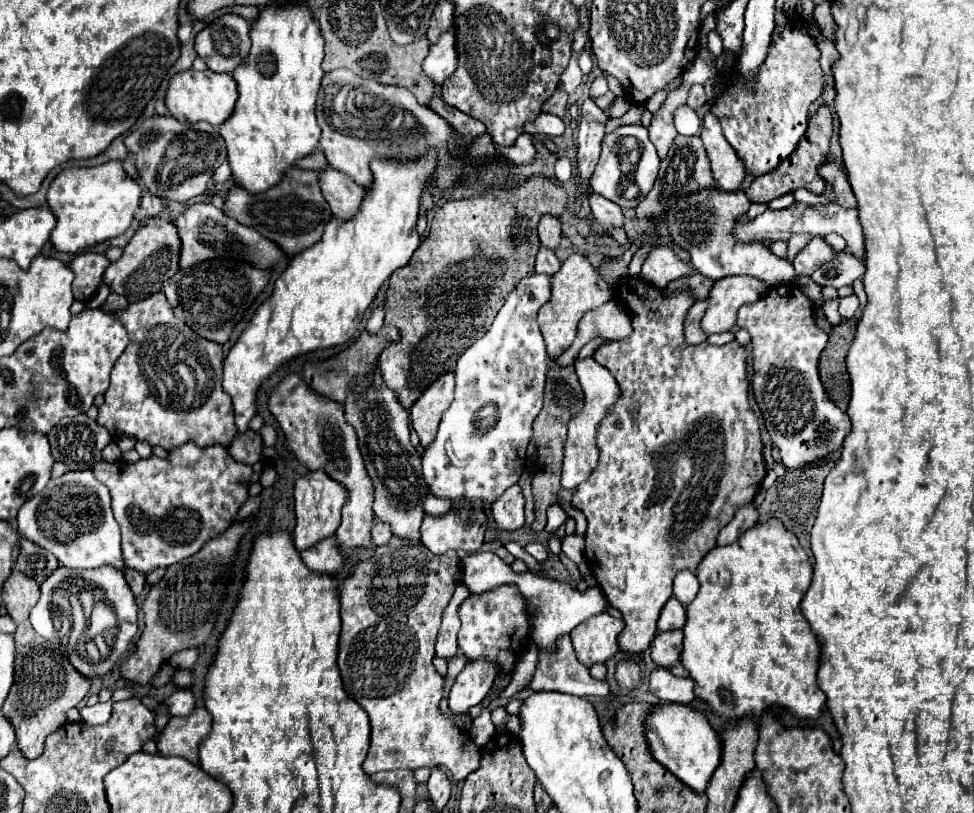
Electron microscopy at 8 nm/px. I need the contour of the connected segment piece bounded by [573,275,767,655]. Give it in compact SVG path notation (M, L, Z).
M627 275L627 277L621 277L615 283L615 299L629 313L633 333L625 339L605 341L593 353L593 359L597 363L601 363L603 367L607 367L611 371L611 375L615 377L615 381L619 385L619 399L613 407L609 407L609 413L601 419L601 423L597 427L599 465L593 469L593 473L587 477L587 481L577 485L577 489L573 493L573 507L579 509L587 517L585 563L591 569L593 577L597 579L597 583L599 583L603 595L607 597L609 605L615 607L617 611L621 611L623 621L625 621L625 627L619 633L619 649L625 651L625 653L631 653L631 655L641 655L651 645L651 641L657 633L655 623L659 619L659 613L661 613L663 605L671 597L671 587L673 587L675 575L683 569L689 569L689 571L697 569L699 561L717 545L717 535L729 523L729 519L733 519L733 513L741 505L749 505L753 501L753 497L757 495L757 491L761 487L761 481L767 473L767 467L765 467L765 461L763 461L763 443L761 443L761 433L759 433L759 421L757 421L755 411L749 405L747 347L739 345L735 339L731 343L721 345L721 347L719 345L709 345L707 341L701 343L701 345L689 345L685 341L685 335L683 335L683 321L687 317L687 311L695 303L695 297L691 297L691 293L665 295L665 291L653 287L651 283L643 281L641 277Z

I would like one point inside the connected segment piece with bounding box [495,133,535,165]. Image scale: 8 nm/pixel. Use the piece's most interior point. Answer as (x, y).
(522, 152)

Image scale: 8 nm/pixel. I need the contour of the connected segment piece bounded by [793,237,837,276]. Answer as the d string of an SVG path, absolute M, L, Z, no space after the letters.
M813 237L809 245L803 247L793 259L796 276L811 276L829 257L835 255L837 251L833 251L823 237Z

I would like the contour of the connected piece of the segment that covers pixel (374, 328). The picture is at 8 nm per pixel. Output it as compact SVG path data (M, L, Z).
M384 303L380 304L372 311L366 326L366 329L369 333L376 333L382 327L384 321L383 307Z

